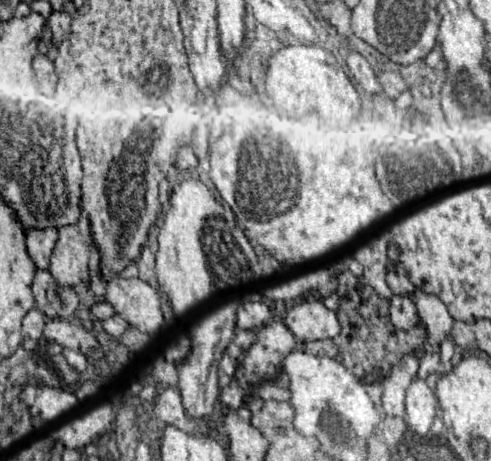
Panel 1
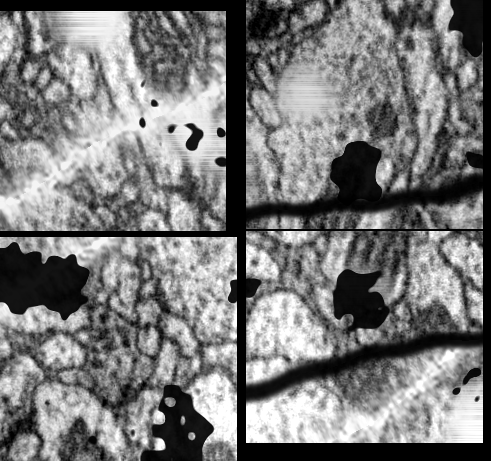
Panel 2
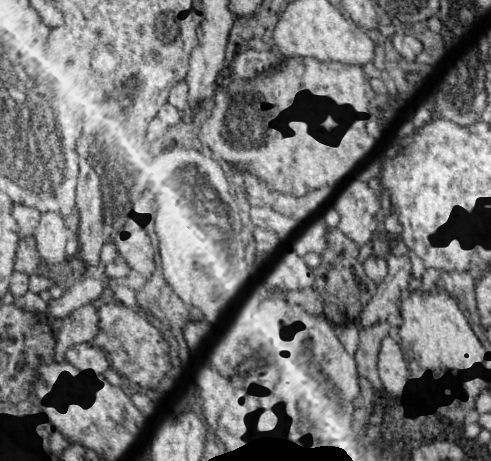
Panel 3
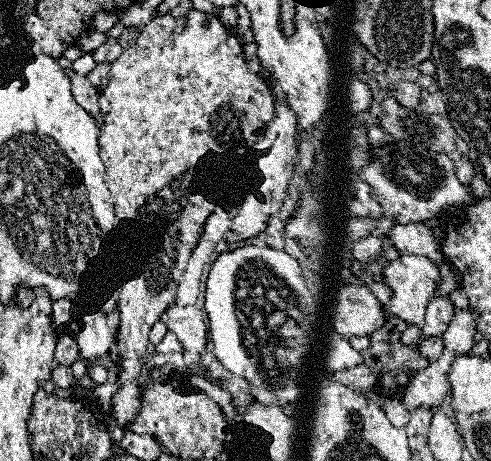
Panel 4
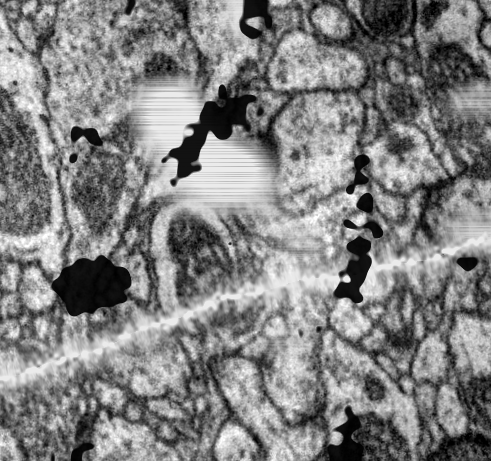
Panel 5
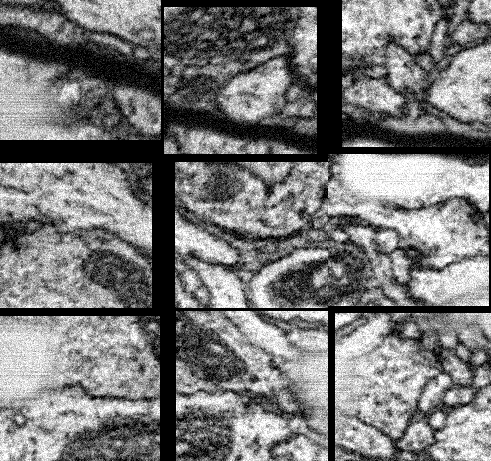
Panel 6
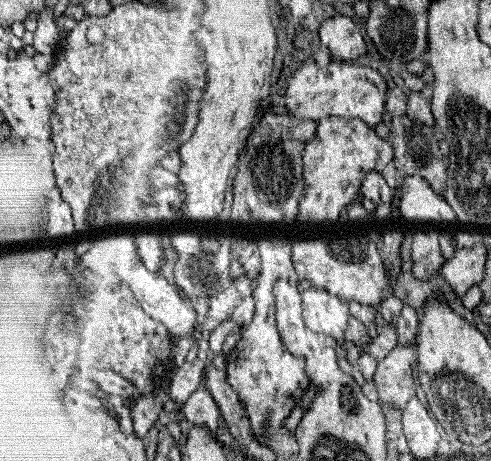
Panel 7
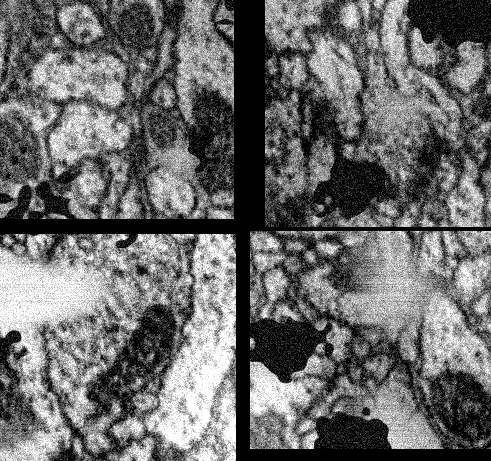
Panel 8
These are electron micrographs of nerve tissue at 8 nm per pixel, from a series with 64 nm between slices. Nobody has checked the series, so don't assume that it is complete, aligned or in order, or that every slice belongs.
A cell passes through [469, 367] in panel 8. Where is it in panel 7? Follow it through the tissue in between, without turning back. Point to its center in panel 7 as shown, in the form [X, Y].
[471, 396]

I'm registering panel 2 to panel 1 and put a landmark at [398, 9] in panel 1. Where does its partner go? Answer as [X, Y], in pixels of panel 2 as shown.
[369, 253]

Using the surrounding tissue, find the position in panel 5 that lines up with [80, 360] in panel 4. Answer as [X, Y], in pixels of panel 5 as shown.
[28, 310]

